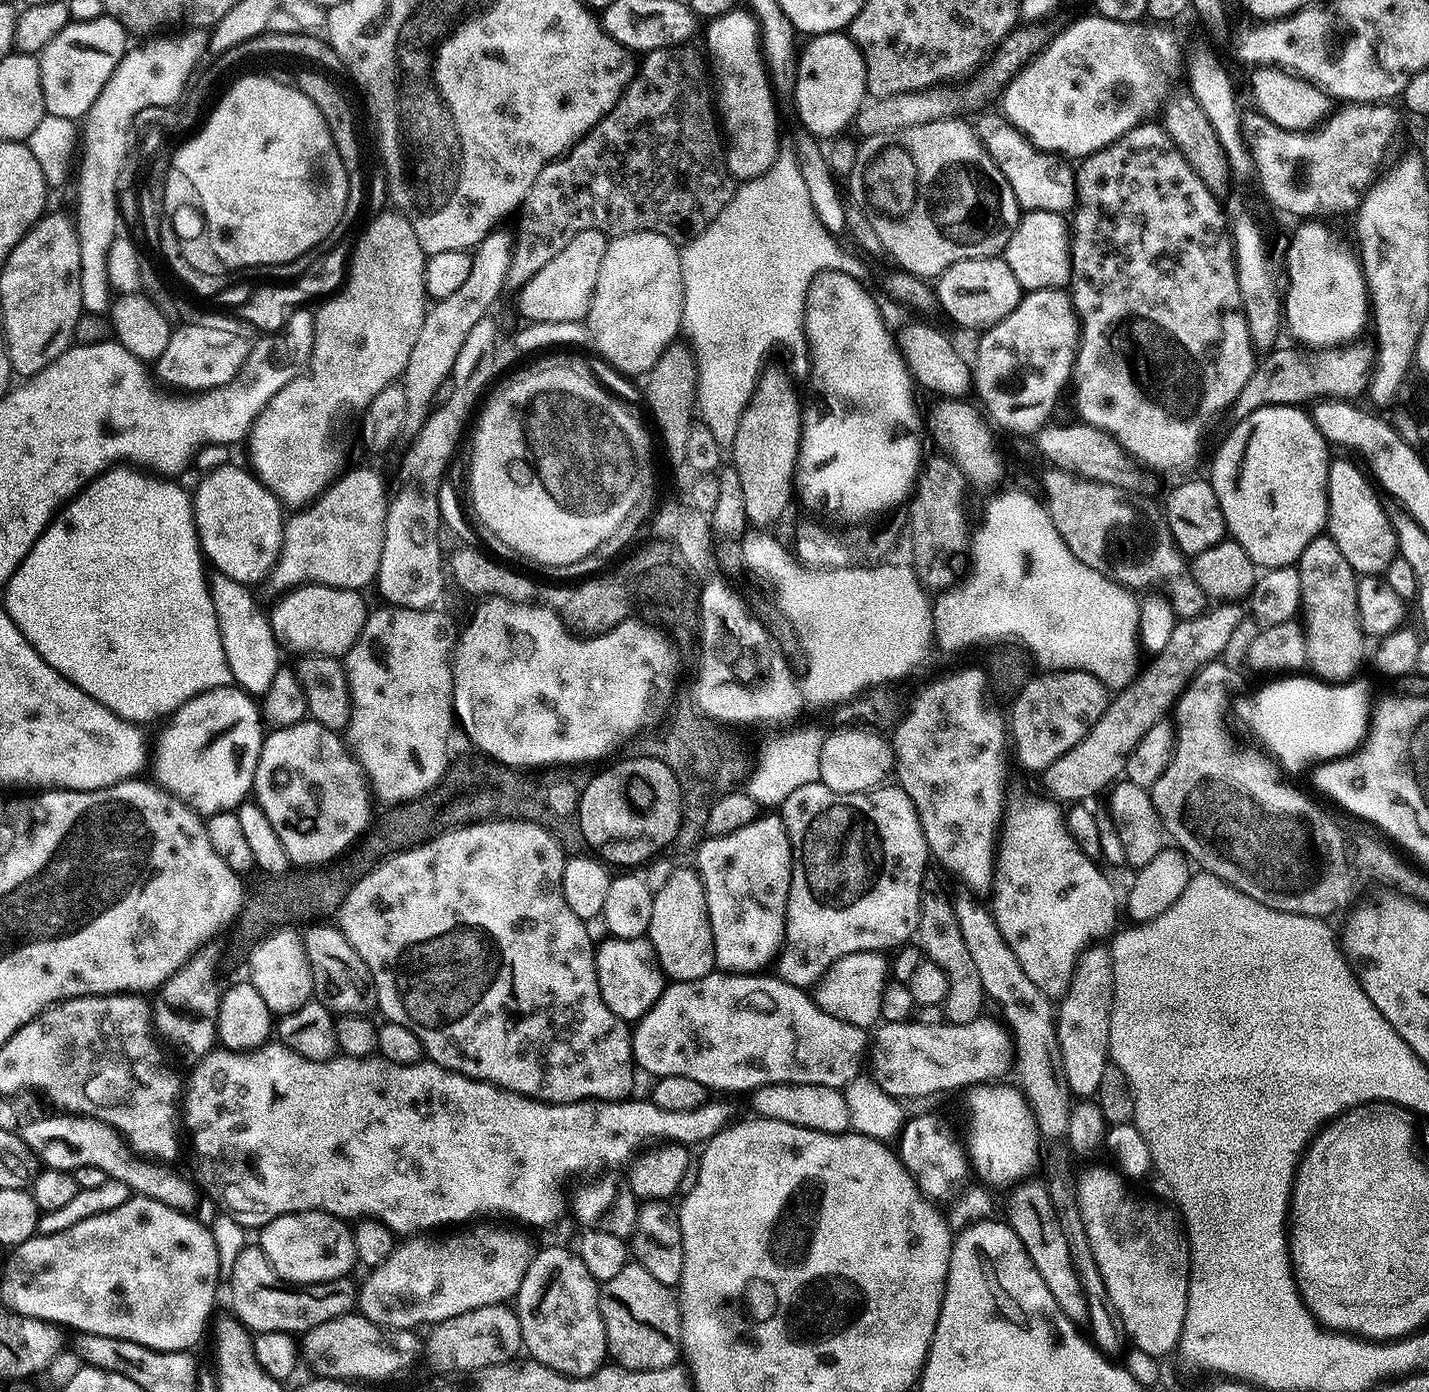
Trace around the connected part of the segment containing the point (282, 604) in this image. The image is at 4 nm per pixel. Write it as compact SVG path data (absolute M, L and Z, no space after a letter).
M301 584L291 590L285 591L281 596L284 597L282 597L281 600L273 606L272 610L270 609L270 619L273 633L285 649L287 649L286 647L293 648L294 651L300 652L299 654L315 654L317 656L335 656L337 658L343 658L343 656L350 650L350 646L354 646L354 642L358 638L358 634L362 634L364 623L367 622L370 611L369 605L364 605L364 600L360 597L363 595L354 588L331 588L325 584Z

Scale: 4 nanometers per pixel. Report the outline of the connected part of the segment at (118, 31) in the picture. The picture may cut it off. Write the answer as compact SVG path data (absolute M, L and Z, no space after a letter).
M103 15L90 22L72 20L38 53L42 74L44 110L49 116L79 121L87 117L102 86L110 82L118 62L130 47L130 33L113 16Z

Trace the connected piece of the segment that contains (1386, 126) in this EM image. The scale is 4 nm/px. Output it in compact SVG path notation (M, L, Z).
M1388 102L1374 104L1345 103L1337 107L1319 126L1307 132L1286 130L1271 124L1265 117L1260 120L1260 132L1247 132L1248 145L1253 160L1260 160L1254 172L1260 176L1264 192L1284 212L1300 218L1320 218L1323 212L1348 212L1364 201L1369 189L1376 184L1384 164L1384 151L1392 144L1392 139L1400 132L1400 116Z

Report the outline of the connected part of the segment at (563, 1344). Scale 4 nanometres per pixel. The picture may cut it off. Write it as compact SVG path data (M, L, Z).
M544 1248L533 1255L530 1266L526 1270L526 1278L522 1278L522 1286L516 1292L514 1297L514 1307L516 1317L520 1319L520 1329L522 1330L522 1348L531 1359L537 1360L542 1366L550 1366L550 1370L558 1370L567 1376L589 1376L594 1374L600 1368L603 1368L608 1355L608 1339L606 1338L606 1330L602 1322L602 1314L600 1313L600 1290L598 1281L592 1277L590 1270L586 1270L586 1262L582 1262L582 1258L575 1251L572 1252L568 1248Z

